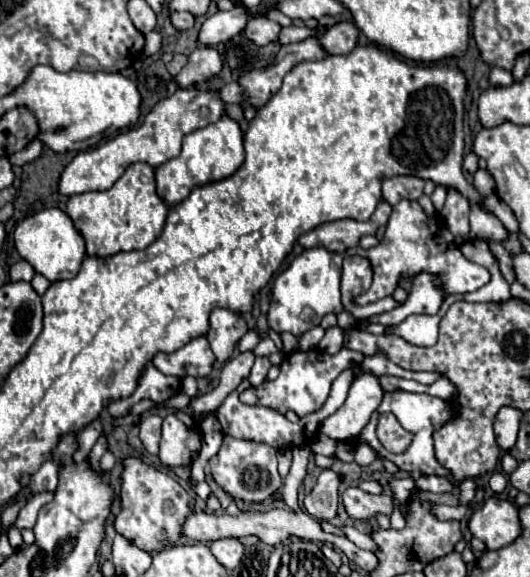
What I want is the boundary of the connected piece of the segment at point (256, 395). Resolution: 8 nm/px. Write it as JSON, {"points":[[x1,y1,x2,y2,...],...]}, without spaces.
{"points":[[321,349,317,351,293,351,285,355,285,361,281,363,281,373,275,381,265,381,259,387,251,387,245,393,241,393,241,401,245,403,261,403,265,407,271,407,279,413,295,411,299,417,305,417,309,413,315,413,323,407,323,403,329,397,331,383,339,377,341,371,349,367,359,367,363,361,363,355,351,349,341,349,335,355,329,355]]}

